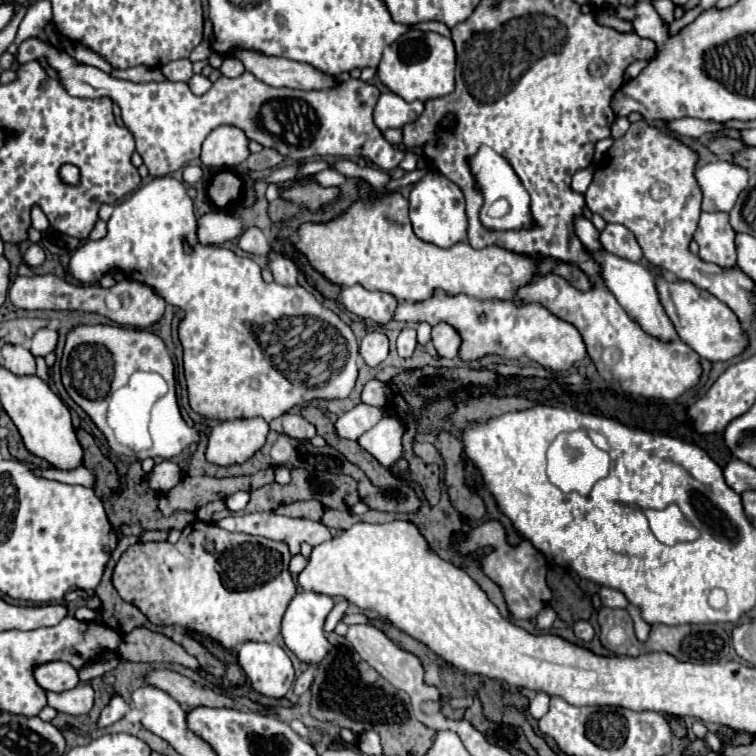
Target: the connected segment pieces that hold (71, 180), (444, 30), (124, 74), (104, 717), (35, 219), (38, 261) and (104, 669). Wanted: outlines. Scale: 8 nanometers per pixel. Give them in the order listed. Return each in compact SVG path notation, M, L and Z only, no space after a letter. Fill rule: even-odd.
M63 164L59 168L59 176L61 176L61 182L63 184L69 184L69 186L77 186L79 184L79 168L73 166L73 164Z
M431 21L431 22L423 22L411 25L411 29L421 30L423 32L433 31L437 32L441 35L451 37L451 32L447 26L445 26L443 23Z
M135 66L127 70L115 70L111 72L117 78L131 80L131 82L165 82L165 74L159 68L149 68L149 66Z
M113 696L111 698L111 702L103 708L103 712L101 712L101 718L99 718L99 728L103 728L103 726L109 726L109 724L113 724L113 722L117 722L125 712L129 710L129 704L121 698L121 696Z
M33 206L33 208L31 208L31 226L37 228L39 232L49 226L49 222L47 222L47 218L45 218L45 214L41 212L39 206Z
M31 244L29 248L27 248L27 252L25 252L25 260L27 260L27 264L30 267L37 267L41 265L46 260L46 255L38 244Z
M115 656L115 658L111 658L111 660L107 660L107 662L89 664L89 666L85 666L85 668L81 668L81 670L79 670L79 678L81 678L81 682L83 682L83 684L89 684L93 678L103 676L103 674L107 674L107 672L115 670L117 666L119 666L119 658L117 658L117 656Z

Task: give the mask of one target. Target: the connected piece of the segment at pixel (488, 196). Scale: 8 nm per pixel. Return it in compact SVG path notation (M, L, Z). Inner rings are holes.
M481 146L479 152L477 152L477 156L473 156L473 158L469 160L469 164L471 164L473 176L477 178L477 186L481 188L481 192L483 192L483 196L485 196L485 204L483 204L483 208L481 208L481 222L483 222L483 226L493 228L493 230L511 230L511 228L517 230L517 228L527 228L527 226L531 226L529 194L525 192L521 180L517 178L517 174L515 174L513 168L509 166L509 162L507 162L503 156L499 156L497 152L493 152L489 146ZM499 198L505 198L505 200L509 202L509 212L507 212L505 216L501 216L501 218L493 218L493 216L489 216L487 212L489 212L491 204L497 202Z

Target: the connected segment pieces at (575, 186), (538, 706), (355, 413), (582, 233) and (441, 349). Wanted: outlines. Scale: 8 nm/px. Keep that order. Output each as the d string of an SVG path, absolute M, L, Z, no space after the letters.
M583 168L581 172L577 172L577 174L573 176L573 180L571 180L571 190L583 194L583 192L589 188L591 180L593 180L593 168Z
M539 692L535 698L533 698L533 702L531 702L531 706L529 706L529 712L531 712L531 716L535 718L535 720L539 720L547 710L549 710L549 696L547 694L543 694L543 692Z
M359 402L353 410L349 410L343 416L337 418L335 430L341 438L357 440L357 436L361 436L361 432L369 430L379 420L381 420L381 410L379 408L373 408L365 402Z
M587 218L577 220L577 224L575 224L575 232L577 232L579 240L585 244L587 250L591 250L591 252L599 252L599 250L603 250L603 248L601 248L601 242L599 242L599 230L597 230Z
M441 323L432 328L431 339L439 356L443 358L453 358L457 356L459 348L459 336L449 328L449 324Z

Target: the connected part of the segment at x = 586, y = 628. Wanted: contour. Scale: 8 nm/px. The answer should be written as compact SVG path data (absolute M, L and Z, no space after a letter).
M587 620L575 622L573 630L575 630L575 634L577 634L581 640L585 640L585 642L589 642L589 640L595 636L595 630L593 630L593 626L591 626Z

